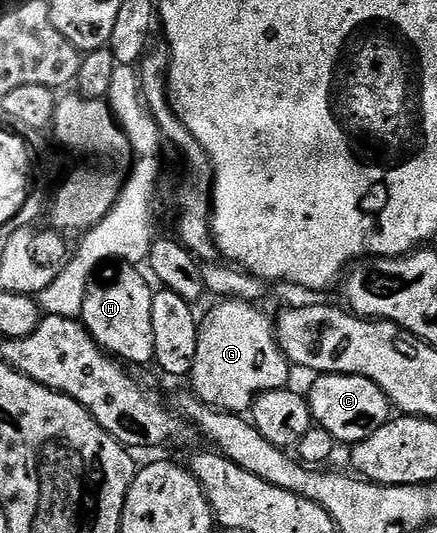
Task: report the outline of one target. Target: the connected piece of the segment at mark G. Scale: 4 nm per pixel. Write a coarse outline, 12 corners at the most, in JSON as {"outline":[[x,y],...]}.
{"outline":[[221,299],[198,320],[191,391],[244,414],[289,387],[273,317]]}

